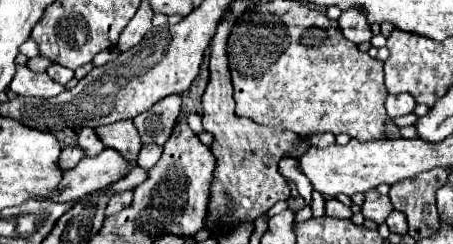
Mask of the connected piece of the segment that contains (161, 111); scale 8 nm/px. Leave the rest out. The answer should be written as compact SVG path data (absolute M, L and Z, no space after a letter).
M169 95L167 99L155 103L151 111L145 111L143 115L137 115L133 119L143 145L163 145L169 135L173 125L177 123L177 117L183 111L183 101L181 95Z

